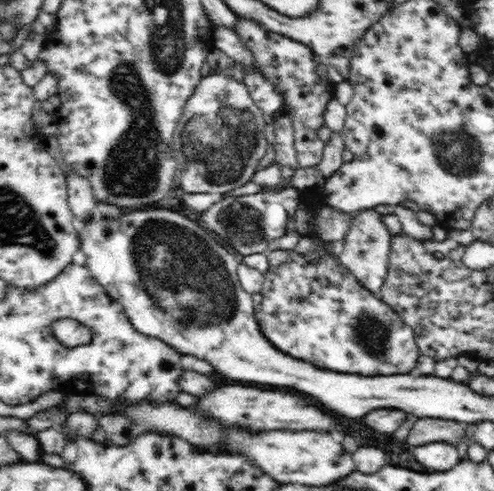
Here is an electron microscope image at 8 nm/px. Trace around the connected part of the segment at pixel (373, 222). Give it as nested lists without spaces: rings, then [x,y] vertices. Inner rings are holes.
[[[367,209],[353,214],[350,230],[346,232],[342,241],[343,251],[338,258],[350,270],[350,273],[362,283],[362,286],[370,292],[378,294],[389,274],[389,255],[391,254],[393,235],[382,221],[383,215],[376,210]]]

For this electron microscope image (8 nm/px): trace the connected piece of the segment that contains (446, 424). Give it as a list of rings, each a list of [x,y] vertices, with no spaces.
[[[420,418],[406,436],[406,444],[424,446],[428,442],[445,442],[456,446],[462,439],[467,439],[466,429],[467,423],[456,420]]]

